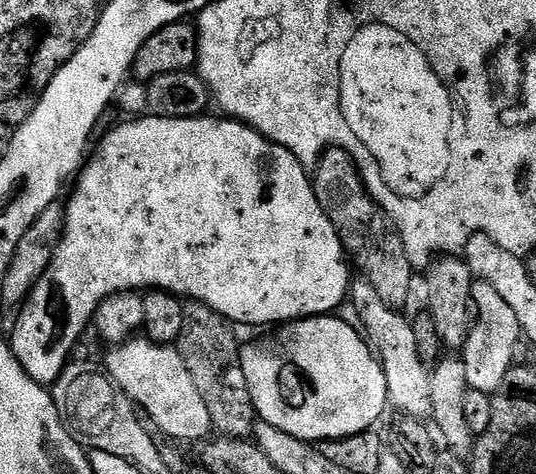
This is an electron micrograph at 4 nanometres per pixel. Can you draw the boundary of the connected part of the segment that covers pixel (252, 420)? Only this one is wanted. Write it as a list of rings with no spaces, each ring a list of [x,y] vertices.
[[[188,301],[183,312],[185,317],[177,349],[181,360],[185,360],[185,368],[189,368],[189,376],[193,376],[193,384],[197,384],[197,392],[201,392],[201,400],[205,400],[205,408],[209,408],[212,427],[216,431],[219,430],[220,435],[229,438],[250,439],[255,432],[257,415],[255,405],[251,403],[249,396],[249,384],[245,384],[245,372],[241,368],[241,342],[235,339],[236,327],[217,312],[213,312],[213,308],[200,302]]]

